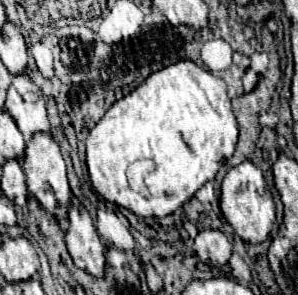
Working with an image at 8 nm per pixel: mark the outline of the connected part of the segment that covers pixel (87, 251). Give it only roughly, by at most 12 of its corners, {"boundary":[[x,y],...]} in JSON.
{"boundary":[[68,210],[64,234],[74,264],[102,276],[106,258],[88,210]]}

